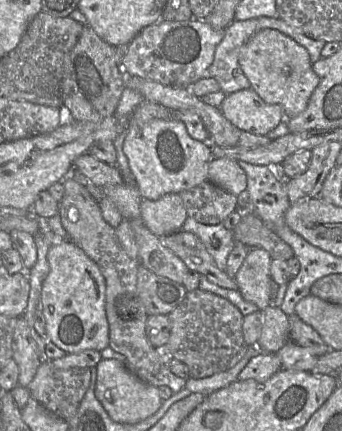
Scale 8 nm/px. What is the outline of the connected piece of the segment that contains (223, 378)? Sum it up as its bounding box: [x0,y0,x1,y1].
[169,345,258,401]

